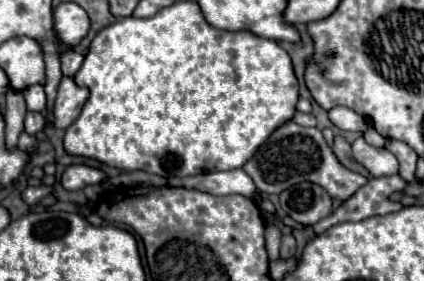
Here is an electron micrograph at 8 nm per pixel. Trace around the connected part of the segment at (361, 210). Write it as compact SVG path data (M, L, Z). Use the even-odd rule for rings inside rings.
M398 175L388 177L372 177L368 185L362 185L352 197L340 203L326 219L314 225L316 233L324 233L328 227L344 223L344 221L362 221L368 217L386 215L399 211L403 206L400 202L390 200L394 191L407 186Z

